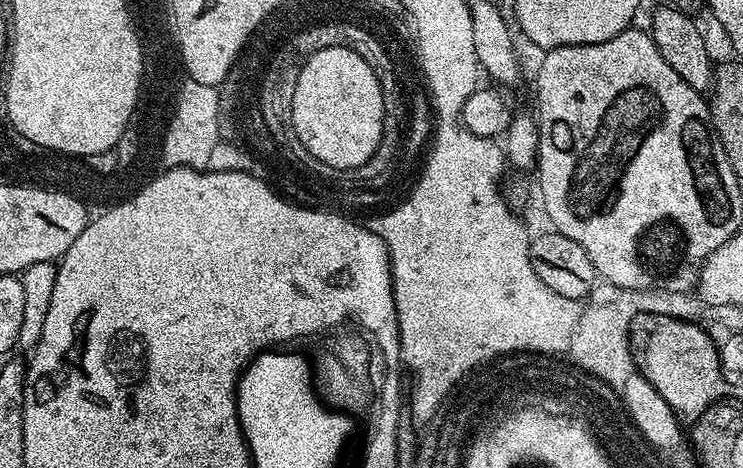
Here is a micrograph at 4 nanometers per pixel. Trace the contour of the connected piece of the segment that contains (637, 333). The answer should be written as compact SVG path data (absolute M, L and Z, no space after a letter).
M637 311L629 323L628 346L640 375L666 398L677 417L691 422L721 399L720 387L726 376L720 366L717 345L704 333L703 327L674 317L663 311Z

